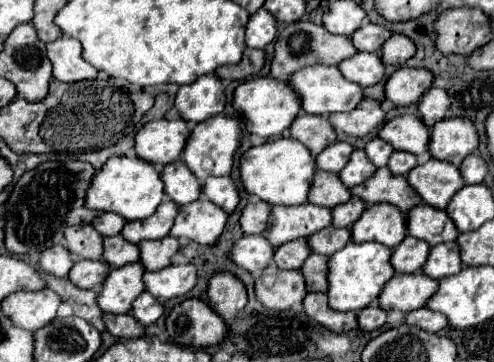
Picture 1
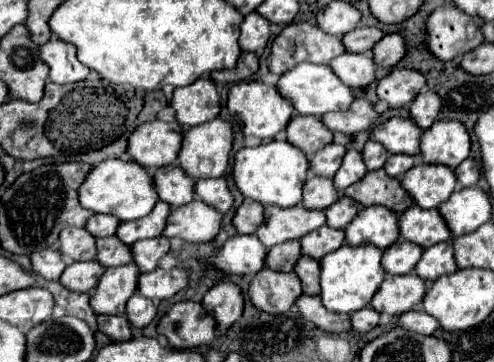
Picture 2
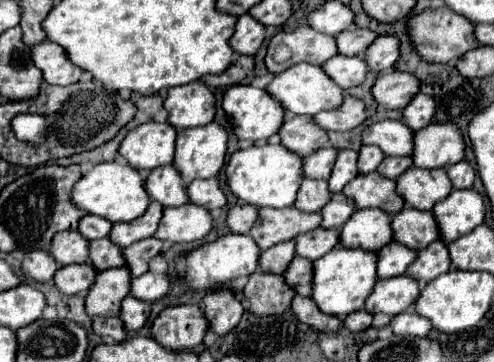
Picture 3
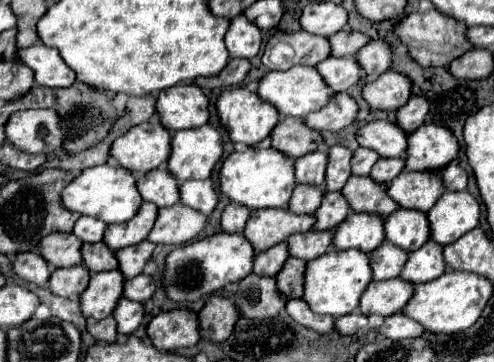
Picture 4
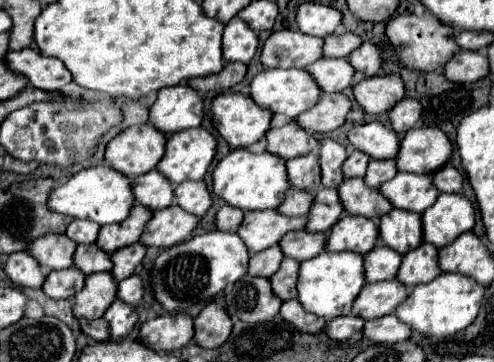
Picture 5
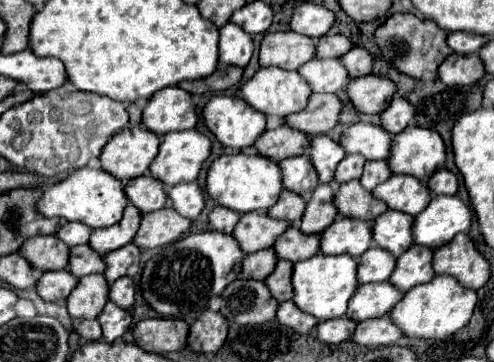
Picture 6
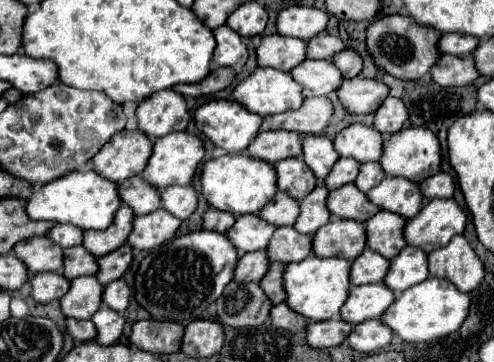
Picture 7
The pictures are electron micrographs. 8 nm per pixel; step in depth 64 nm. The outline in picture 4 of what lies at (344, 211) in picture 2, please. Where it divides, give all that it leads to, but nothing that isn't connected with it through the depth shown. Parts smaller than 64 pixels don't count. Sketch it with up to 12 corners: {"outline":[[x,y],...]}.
{"outline":[[326,192],[316,230],[334,230],[348,216],[340,192]]}

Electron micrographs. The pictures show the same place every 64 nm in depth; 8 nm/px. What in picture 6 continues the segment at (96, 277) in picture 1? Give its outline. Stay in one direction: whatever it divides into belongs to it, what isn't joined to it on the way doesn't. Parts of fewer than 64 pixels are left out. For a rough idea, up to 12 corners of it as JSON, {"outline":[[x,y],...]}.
{"outline":[[72,272],[42,274],[36,290],[44,300],[66,300],[76,288]]}

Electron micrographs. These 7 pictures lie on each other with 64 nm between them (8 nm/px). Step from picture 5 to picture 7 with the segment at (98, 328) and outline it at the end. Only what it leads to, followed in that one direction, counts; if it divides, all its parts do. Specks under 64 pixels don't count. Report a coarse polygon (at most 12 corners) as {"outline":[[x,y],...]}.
{"outline":[[66,320],[68,334],[76,342],[96,338],[90,320]]}

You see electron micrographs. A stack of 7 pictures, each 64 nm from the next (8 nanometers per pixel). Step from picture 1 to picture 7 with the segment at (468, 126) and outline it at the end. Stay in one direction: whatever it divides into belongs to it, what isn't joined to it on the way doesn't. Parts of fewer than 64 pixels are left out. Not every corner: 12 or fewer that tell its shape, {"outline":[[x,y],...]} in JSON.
{"outline":[[408,126],[384,140],[386,176],[422,182],[440,170],[440,142]]}

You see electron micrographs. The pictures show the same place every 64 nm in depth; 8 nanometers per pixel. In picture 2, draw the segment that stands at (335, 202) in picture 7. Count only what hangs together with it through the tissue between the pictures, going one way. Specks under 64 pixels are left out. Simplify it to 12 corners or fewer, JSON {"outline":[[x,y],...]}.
{"outline":[[382,168],[344,194],[362,206],[380,204],[402,214],[414,204],[400,180]]}

